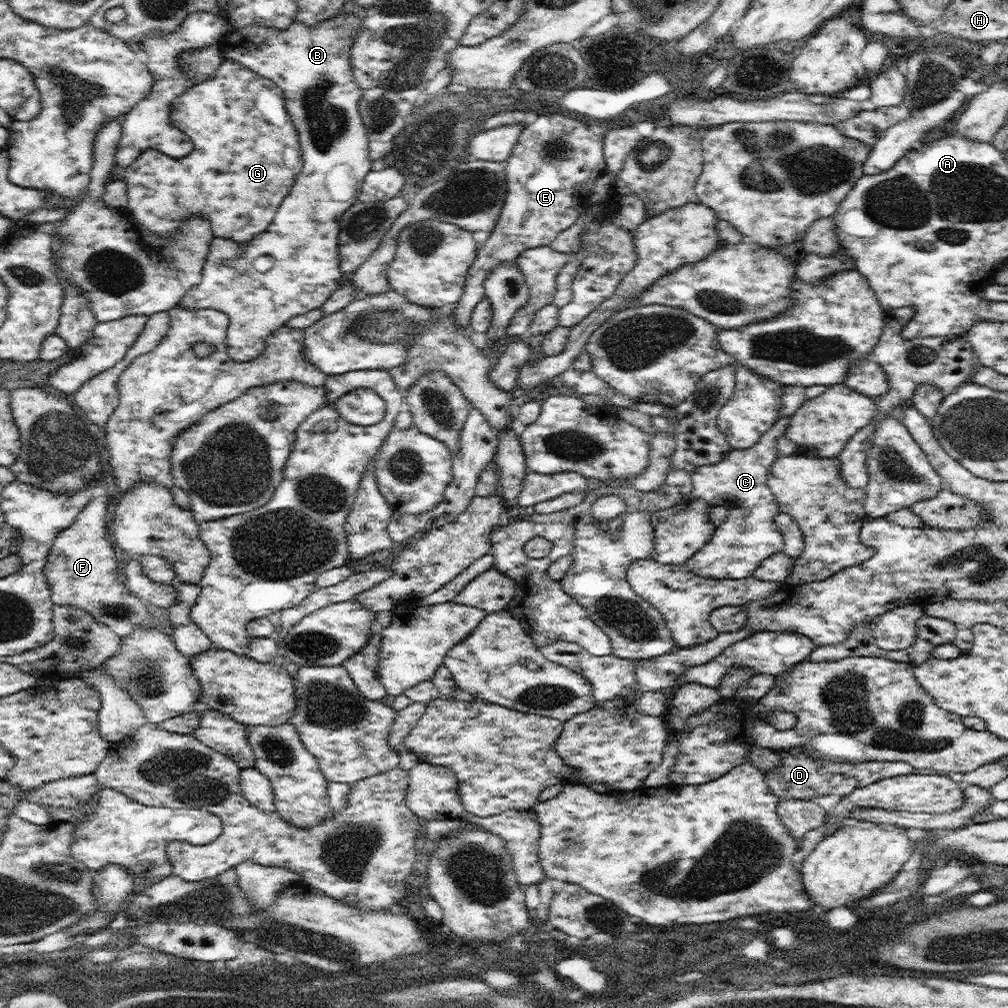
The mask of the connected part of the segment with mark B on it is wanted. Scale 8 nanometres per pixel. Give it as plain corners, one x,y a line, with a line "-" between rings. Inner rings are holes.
342,8
334,18
316,26
308,26
297,20
286,30
253,24
233,29
218,40
225,59
236,61
261,77
269,78
283,90
285,107
297,130
304,161
302,170
277,208
270,226
247,243
214,237
200,284
192,287
180,299
179,304
183,307
211,308
229,316
226,345
228,355
236,362
250,362
262,356
268,337
276,329
286,325
294,316
321,308
340,284
339,278
343,274
337,237
340,219
357,201
365,176
376,164
369,157
368,135
359,111
363,90
353,79
350,60
351,48
358,33
359,18
-
260,256
274,258
274,265
266,272
254,268
254,262

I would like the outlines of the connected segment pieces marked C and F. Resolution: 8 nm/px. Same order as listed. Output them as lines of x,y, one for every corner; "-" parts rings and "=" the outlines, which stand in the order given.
780,416
776,422
758,439
758,442
747,449
731,449
729,454
720,462
713,465
697,466
691,473
692,492
691,500
704,499
711,506
727,506
729,515
727,519
717,525
709,543
693,554
685,563
690,571
698,576
708,576
718,579
739,579
752,576
759,568
760,563
773,554
779,553
784,548
783,534
777,528
775,516
780,513
778,501
766,486
766,477
772,464
779,455
777,440
784,437
790,416
=
97,493
83,509
77,514
72,525
63,530
55,539
49,552
48,560
43,568
44,576
47,578
51,590
51,599
54,605
72,605
88,611
95,619
103,622
113,633
120,638
128,638
137,626
152,627
162,623
160,617
150,614
146,603
132,591
128,590
122,571
118,568
118,560
114,553
114,547
110,541
109,517
112,506
109,497
103,493

